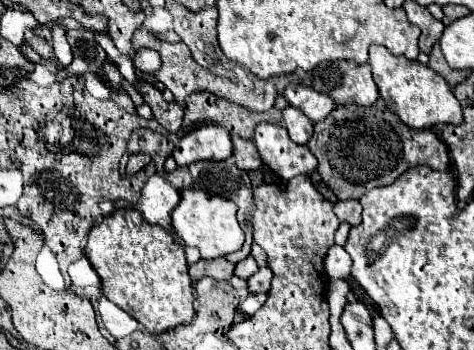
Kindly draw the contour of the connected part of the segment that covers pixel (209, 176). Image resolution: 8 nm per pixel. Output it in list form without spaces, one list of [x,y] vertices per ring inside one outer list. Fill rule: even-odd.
[[[198,161],[190,165],[190,173],[194,179],[194,185],[210,191],[214,195],[230,195],[230,199],[238,205],[238,221],[246,233],[246,241],[242,245],[242,249],[238,249],[236,253],[228,255],[226,259],[232,263],[242,261],[244,257],[248,257],[250,247],[252,247],[252,211],[254,211],[254,203],[252,203],[252,185],[250,185],[250,177],[246,171],[238,169],[234,165],[234,161]]]

